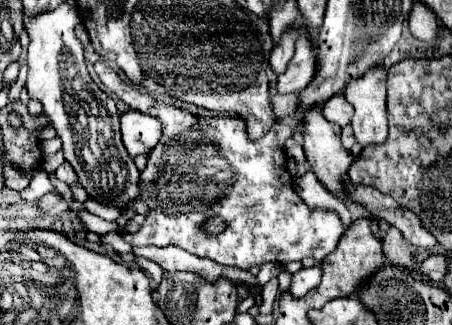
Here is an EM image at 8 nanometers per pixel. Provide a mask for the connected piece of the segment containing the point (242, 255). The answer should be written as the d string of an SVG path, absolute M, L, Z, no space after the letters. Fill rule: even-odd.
M96 62L96 74L100 82L106 84L110 92L114 92L124 104L128 104L132 110L146 112L150 116L156 116L162 122L162 138L160 142L150 150L148 164L140 172L138 186L142 190L140 200L144 200L150 208L146 214L146 222L142 228L134 234L122 232L120 236L132 244L132 246L180 246L200 258L216 260L224 266L234 266L248 270L252 264L266 264L266 262L278 262L288 264L292 260L302 260L306 256L316 258L322 262L334 248L338 246L338 240L344 232L344 226L334 212L318 212L310 210L294 192L292 188L292 176L286 170L286 152L284 142L292 136L292 126L282 124L276 120L272 128L260 138L260 140L248 140L246 132L246 120L240 116L214 116L214 118L200 118L190 114L184 108L176 108L172 104L164 104L154 100L150 94L142 94L130 84L122 82L118 74L108 68L104 62ZM210 218L222 218L226 222L226 228L220 234L206 236L202 232L202 226Z

